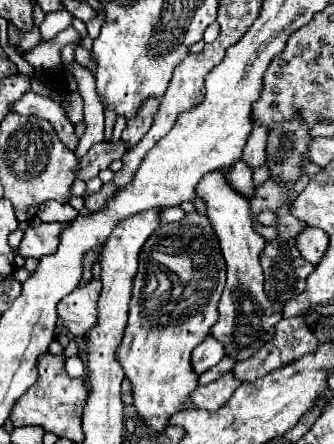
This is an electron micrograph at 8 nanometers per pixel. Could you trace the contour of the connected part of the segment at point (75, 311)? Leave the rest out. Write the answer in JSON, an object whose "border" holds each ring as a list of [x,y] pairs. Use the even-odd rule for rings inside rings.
{"border":[[[92,278],[82,288],[74,288],[72,294],[60,300],[58,316],[64,320],[64,326],[82,336],[92,324],[96,324],[96,300],[100,296],[100,280]]]}

